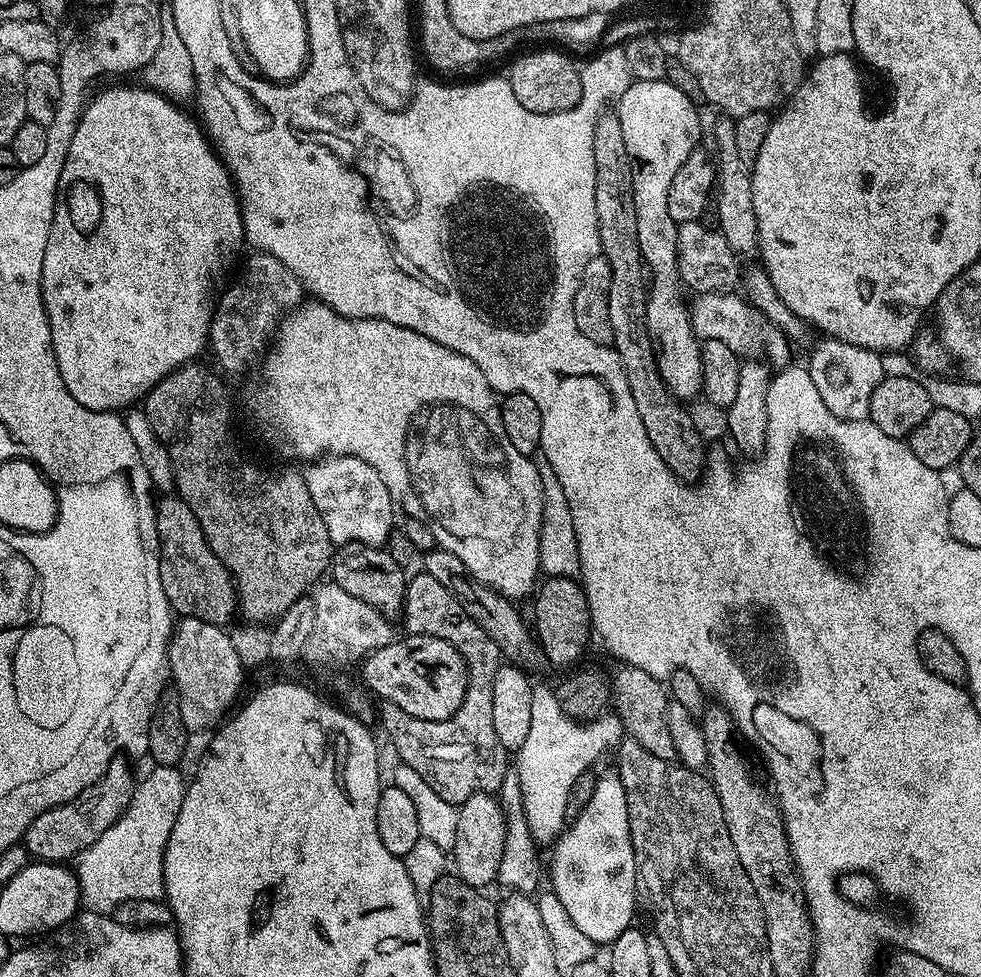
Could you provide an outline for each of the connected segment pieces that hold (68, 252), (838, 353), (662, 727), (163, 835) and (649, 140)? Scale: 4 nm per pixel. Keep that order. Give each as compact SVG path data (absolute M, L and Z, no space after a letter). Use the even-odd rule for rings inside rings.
M116 84L116 85L114 85L114 86L113 86L113 88L104 88L104 89L102 89L102 90L101 90L101 92L100 92L100 93L98 93L98 94L97 94L97 96L96 96L96 97L94 97L94 95L93 95L93 96L92 96L92 97L91 97L91 99L89 99L89 100L88 100L88 101L87 101L87 104L85 104L85 106L84 106L84 112L83 112L83 113L82 113L82 114L81 114L81 118L80 118L80 121L79 121L79 122L78 122L78 126L77 126L77 129L76 129L76 131L75 131L75 133L74 133L74 135L72 135L72 136L68 136L68 137L67 137L67 140L66 140L66 151L65 151L65 153L64 153L64 165L63 165L63 166L62 166L62 174L61 174L61 175L60 175L60 181L59 181L59 182L58 182L58 190L57 190L57 191L56 191L56 205L55 205L55 206L54 206L54 218L53 218L53 219L52 219L52 229L51 229L51 230L50 230L50 238L49 238L49 239L48 239L48 241L47 241L47 242L46 242L46 254L45 254L45 255L44 255L44 257L43 257L43 258L42 258L42 282L41 282L41 283L40 283L40 285L41 285L41 286L42 286L42 294L43 294L43 295L44 295L44 305L45 305L45 306L46 306L46 314L47 314L47 315L48 315L48 321L49 321L49 322L50 322L50 330L51 330L51 331L52 331L52 345L53 345L53 346L54 346L54 354L55 354L55 355L56 355L56 361L57 361L57 362L58 362L58 370L59 370L59 371L60 371L60 373L61 373L61 374L62 374L62 382L66 382L66 390L70 390L70 394L71 394L71 395L72 395L72 397L73 397L73 398L75 398L75 400L76 400L76 401L78 401L78 403L79 403L79 404L81 404L81 405L82 405L82 406L86 406L86 407L87 407L87 408L89 408L89 409L90 409L90 410L94 410L94 411L95 411L95 412L115 412L115 413L119 413L119 412L120 412L120 411L121 411L121 409L120 409L120 408L124 408L124 407L125 407L125 408L124 408L124 409L127 409L127 408L128 408L128 407L129 407L129 406L132 406L132 405L128 405L128 406L127 406L127 404L132 404L132 403L134 403L134 402L135 402L135 400L136 400L136 403L137 403L137 402L140 402L140 401L143 401L143 399L144 399L144 397L145 397L145 396L147 396L147 394L148 394L148 392L149 392L149 390L150 390L150 389L152 389L152 388L153 388L153 386L154 386L154 385L155 385L155 384L157 384L157 382L159 382L159 381L160 381L160 380L164 380L164 379L165 379L165 378L167 378L167 376L168 376L168 375L169 375L169 374L170 374L170 373L171 373L171 372L175 372L175 371L176 371L176 369L178 369L178 368L182 368L182 367L184 367L184 365L186 365L186 364L190 364L190 363L193 363L193 361L195 361L195 360L196 360L196 359L197 359L197 357L196 357L196 355L198 355L198 354L199 354L199 352L200 352L200 351L202 351L202 350L203 350L203 348L204 348L204 351L205 351L205 348L206 348L206 345L207 345L207 344L208 344L208 331L209 331L209 330L210 330L210 326L211 326L211 325L212 325L212 314L213 314L213 312L215 312L215 311L216 311L216 302L217 302L217 299L218 299L218 290L220 290L220 289L223 289L223 288L224 288L224 287L225 287L225 284L226 284L226 281L227 281L227 280L228 280L228 279L229 279L229 276L228 276L228 271L230 271L230 270L231 270L231 268L232 268L232 263L234 263L234 262L235 262L235 260L236 260L236 255L238 255L238 254L239 254L239 252L240 252L240 247L242 247L242 246L243 246L243 247L245 247L245 244L246 244L246 241L245 241L245 238L244 238L244 214L243 214L243 211L242 211L242 205L241 205L241 202L240 202L240 198L239 198L239 196L237 196L237 195L236 195L236 186L235 186L235 184L233 184L233 183L232 183L232 175L231 175L231 174L230 174L230 173L229 173L229 172L228 172L228 168L227 168L227 166L225 166L225 164L224 164L224 162L223 162L223 160L221 160L221 159L220 159L220 157L219 157L219 156L217 156L217 155L216 155L216 150L215 150L215 148L213 148L213 147L212 147L212 145L211 145L211 143L210 143L210 141L209 141L209 139L208 139L208 137L207 137L207 135L206 135L206 133L205 133L205 131L204 131L204 129L203 129L203 127L202 127L202 124L201 124L201 121L200 121L200 120L199 120L199 119L197 119L197 117L196 117L196 116L195 116L195 115L193 115L193 113L192 113L192 116L193 116L193 117L192 117L192 116L191 116L191 114L190 114L190 113L188 113L188 112L183 112L183 110L182 110L182 109L180 109L180 108L183 108L183 107L181 107L181 105L180 105L180 104L179 104L179 103L177 103L177 101L175 101L175 100L167 100L167 98L165 98L165 97L164 97L164 95L163 95L163 94L162 94L162 93L160 93L160 92L156 92L156 91L155 91L155 90L154 90L154 89L152 89L152 88L149 88L149 87L147 87L147 86L139 86L139 87L140 87L140 88L131 88L131 86L130 86L130 85L128 85L128 84Z
M825 337L813 348L812 358L807 361L806 367L817 387L822 400L829 406L830 412L843 420L865 420L869 417L870 402L873 400L873 392L880 385L886 375L886 369L882 362L883 357L874 351L864 347L852 346L849 343L832 337Z
M621 667L620 672L612 678L612 706L615 715L621 720L621 725L625 733L640 746L646 746L654 758L663 760L676 760L676 751L674 750L673 736L670 734L667 724L667 708L670 703L670 696L667 687L655 676L647 674L644 670L637 668Z
M152 766L135 785L130 804L96 842L74 857L74 871L80 883L80 899L90 912L111 914L122 902L134 898L164 895L164 855L174 818L182 810L186 776L176 766Z
M667 79L658 81L633 82L618 98L618 115L622 122L622 134L626 141L626 154L632 159L632 181L634 182L634 218L638 218L638 246L644 267L650 273L650 287L646 302L646 326L652 348L656 352L656 369L662 374L666 386L673 396L681 402L689 402L701 395L704 387L700 345L696 331L692 329L692 313L689 305L684 304L684 292L678 268L678 225L670 218L670 182L674 174L682 170L682 162L697 151L700 140L700 116L692 105L692 100L680 88L668 84Z

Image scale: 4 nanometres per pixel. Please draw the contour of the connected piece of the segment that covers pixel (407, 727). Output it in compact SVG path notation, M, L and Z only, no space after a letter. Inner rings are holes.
M425 571L419 572L408 580L408 588L404 591L404 620L403 631L417 636L433 636L450 642L468 662L468 693L458 706L458 710L448 720L423 720L406 714L406 710L398 710L398 706L384 702L380 708L380 724L386 735L392 739L392 748L397 752L399 763L410 766L422 774L428 783L441 798L446 798L448 804L462 805L466 798L479 792L489 794L499 793L503 780L510 772L509 749L498 742L498 734L494 734L494 674L498 674L502 663L499 647L491 640L489 634L466 614L455 594L439 580L432 578Z

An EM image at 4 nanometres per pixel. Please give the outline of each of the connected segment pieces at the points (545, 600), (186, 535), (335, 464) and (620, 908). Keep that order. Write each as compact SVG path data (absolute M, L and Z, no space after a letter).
M548 578L535 589L535 600L534 636L543 658L545 656L556 668L574 663L583 654L588 644L588 635L591 637L594 632L583 587L572 578Z
M175 494L161 495L155 501L155 506L156 533L160 539L162 590L166 590L166 598L173 613L228 626L232 615L235 617L238 612L236 583L218 554L210 550L202 534L202 526L198 526L198 518L194 518L194 510L190 510L184 499Z
M329 454L309 463L303 474L306 490L310 490L310 498L314 498L314 506L318 506L322 522L326 522L333 545L365 544L375 548L387 545L394 531L394 501L390 490L386 490L386 482L382 482L382 474L374 470L370 462L354 456Z
M609 770L597 779L594 794L590 802L577 816L571 817L570 823L557 837L552 852L552 884L550 890L566 906L570 919L578 925L578 930L586 934L598 946L610 946L622 934L622 930L633 927L632 915L638 908L636 890L636 863L630 838L630 822L626 814L626 790L622 790L620 773Z

